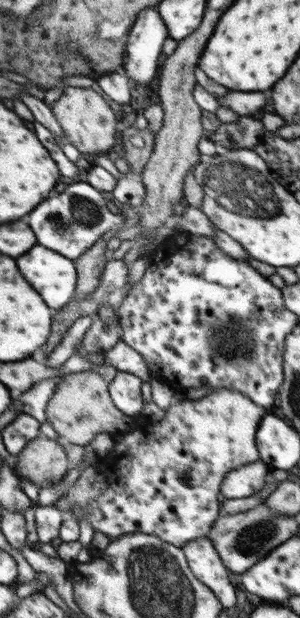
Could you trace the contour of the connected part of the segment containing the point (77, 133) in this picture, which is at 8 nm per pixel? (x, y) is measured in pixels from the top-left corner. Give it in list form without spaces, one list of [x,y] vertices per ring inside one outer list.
[[[64,85],[63,90],[57,101],[49,101],[49,106],[63,129],[65,144],[73,145],[78,151],[88,154],[92,159],[105,151],[112,154],[111,150],[115,146],[115,134],[117,134],[115,127],[119,116],[113,112],[107,100],[93,87],[81,88]]]

